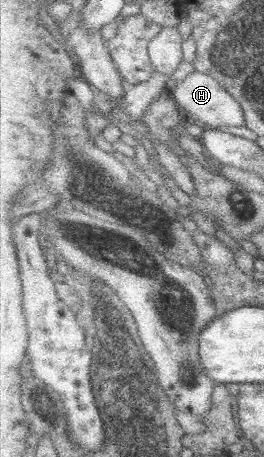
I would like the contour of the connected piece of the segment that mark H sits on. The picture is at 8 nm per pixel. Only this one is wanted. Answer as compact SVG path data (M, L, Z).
M195 70L184 81L176 84L174 89L175 100L187 112L186 115L203 120L215 128L217 126L248 126L244 106L212 74Z

